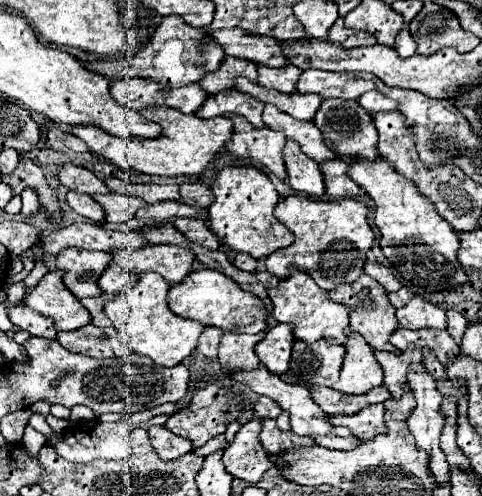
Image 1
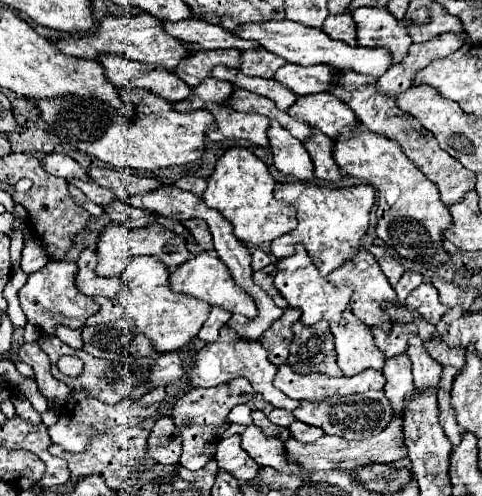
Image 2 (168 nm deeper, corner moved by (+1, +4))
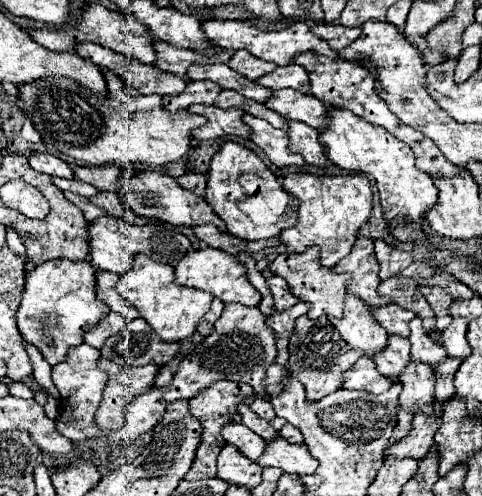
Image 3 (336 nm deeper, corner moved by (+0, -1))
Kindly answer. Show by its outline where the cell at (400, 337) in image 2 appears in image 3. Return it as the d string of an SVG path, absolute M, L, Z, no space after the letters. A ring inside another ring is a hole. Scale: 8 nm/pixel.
M388 304L384 308L378 308L374 312L374 318L378 320L378 324L388 332L388 334L398 334L408 338L408 324L414 318L412 312L396 306L396 304Z

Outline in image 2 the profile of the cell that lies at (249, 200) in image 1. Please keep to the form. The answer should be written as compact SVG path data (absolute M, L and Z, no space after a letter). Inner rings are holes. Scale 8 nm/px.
M231 147L227 149L215 163L215 171L207 179L207 189L203 199L209 207L221 211L221 215L233 225L233 233L245 245L261 245L271 243L279 235L285 235L297 227L297 213L285 201L277 201L273 197L275 181L267 169L267 165L253 155L249 149Z

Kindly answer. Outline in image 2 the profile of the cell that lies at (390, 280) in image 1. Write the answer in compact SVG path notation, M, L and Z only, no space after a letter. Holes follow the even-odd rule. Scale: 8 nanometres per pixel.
M367 243L365 245L375 257L377 257L377 261L379 261L379 265L381 265L381 269L383 269L383 273L385 273L385 277L389 279L389 283L391 285L395 285L399 279L401 279L401 275L403 275L403 271L405 271L405 267L391 255L391 253L387 253L387 251L383 251L381 247L375 247L375 245L371 245L371 243Z

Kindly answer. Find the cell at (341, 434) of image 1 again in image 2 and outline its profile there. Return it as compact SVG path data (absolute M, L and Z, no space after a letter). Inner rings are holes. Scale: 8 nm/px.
M293 421L289 425L289 431L291 431L291 437L295 437L297 441L303 441L303 443L311 443L311 441L315 441L315 439L319 439L323 435L323 431L319 431L317 427L305 425L301 421Z

